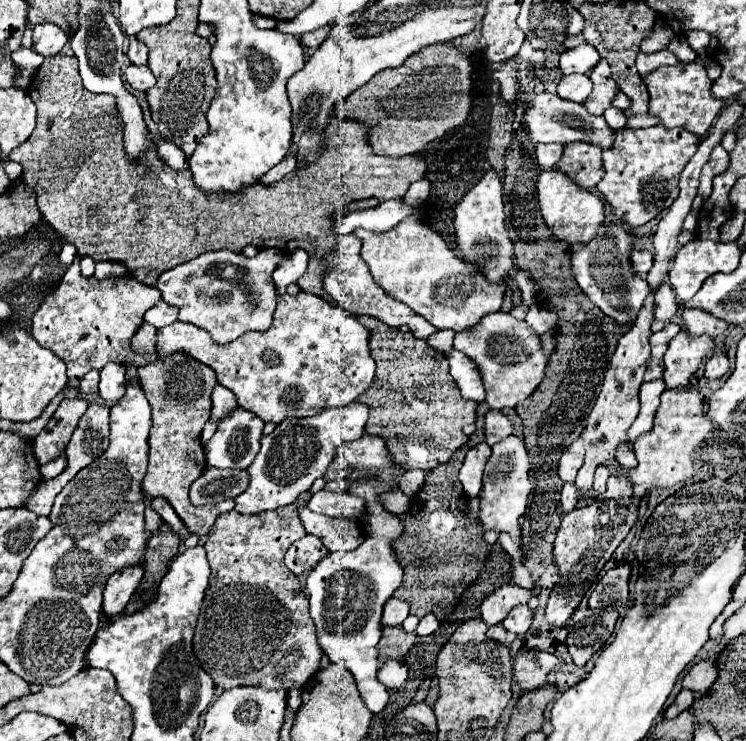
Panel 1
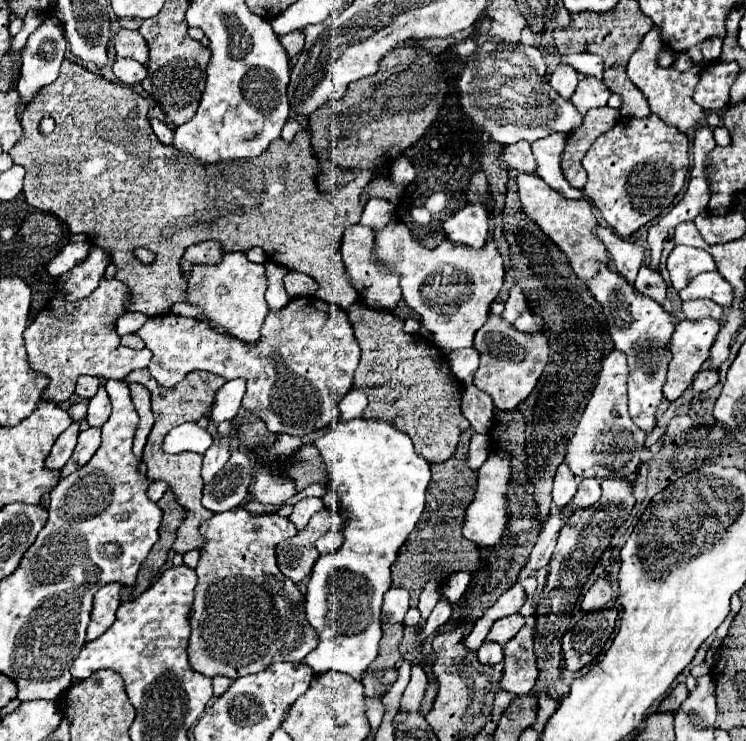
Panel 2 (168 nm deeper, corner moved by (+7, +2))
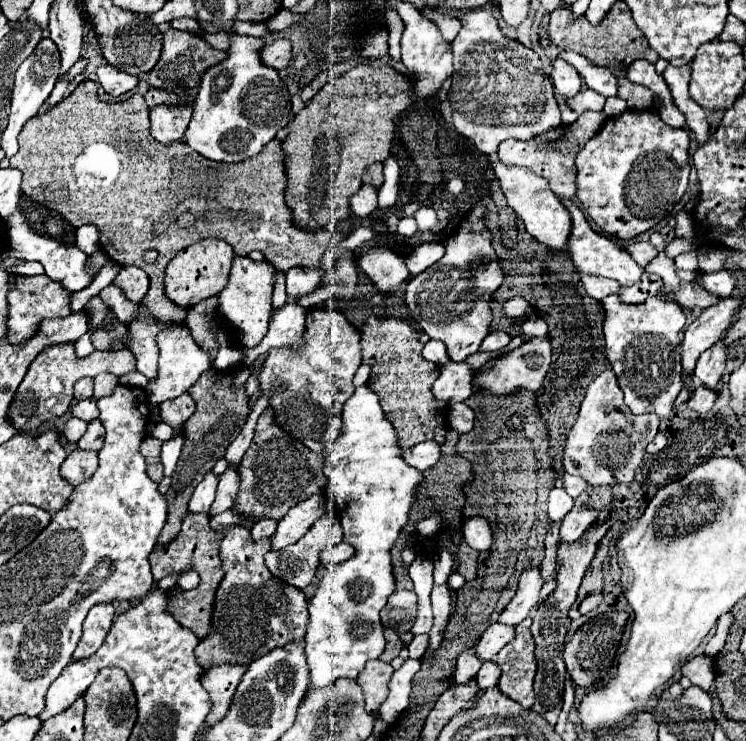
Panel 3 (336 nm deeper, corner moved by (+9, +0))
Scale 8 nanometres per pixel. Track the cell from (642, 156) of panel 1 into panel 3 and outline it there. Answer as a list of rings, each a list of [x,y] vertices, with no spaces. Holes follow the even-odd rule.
[[[628,109],[616,117],[610,117],[600,129],[600,133],[596,133],[576,155],[576,169],[578,169],[576,195],[582,201],[588,215],[604,233],[614,235],[618,239],[632,239],[654,227],[658,221],[666,219],[674,211],[676,203],[682,199],[690,175],[688,151],[690,151],[690,137],[686,129],[674,129],[666,125],[656,111]]]

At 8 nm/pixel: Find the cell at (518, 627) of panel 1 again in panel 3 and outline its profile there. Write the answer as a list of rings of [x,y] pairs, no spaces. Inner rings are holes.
[[[492,623],[482,633],[482,637],[478,641],[478,647],[476,647],[476,655],[480,657],[480,661],[490,661],[514,637],[516,637],[516,627],[508,627],[504,623]]]

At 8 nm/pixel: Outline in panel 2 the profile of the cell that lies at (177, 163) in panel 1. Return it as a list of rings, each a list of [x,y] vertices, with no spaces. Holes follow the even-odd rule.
[[[152,119],[150,123],[152,123],[152,129],[154,129],[156,137],[158,137],[164,145],[170,145],[170,143],[174,141],[174,129],[170,129],[166,123],[162,123],[162,121],[158,121],[158,119]]]

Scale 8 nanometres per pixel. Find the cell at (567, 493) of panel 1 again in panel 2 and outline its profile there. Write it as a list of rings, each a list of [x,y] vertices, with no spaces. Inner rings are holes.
[[[560,509],[558,515],[550,515],[538,535],[538,541],[536,545],[532,547],[532,553],[526,561],[526,569],[532,569],[532,571],[538,571],[542,569],[544,565],[548,565],[550,557],[552,557],[552,551],[556,547],[556,537],[558,537],[558,531],[562,529],[562,525],[566,523],[566,509]]]

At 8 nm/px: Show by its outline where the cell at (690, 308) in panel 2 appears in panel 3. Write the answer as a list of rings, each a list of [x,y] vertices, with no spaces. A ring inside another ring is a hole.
[[[682,283],[680,285],[680,291],[674,295],[674,301],[686,309],[686,311],[694,311],[694,313],[700,313],[704,311],[706,307],[712,307],[718,303],[718,299],[710,293],[706,293],[702,289],[702,285],[696,285],[696,283]]]

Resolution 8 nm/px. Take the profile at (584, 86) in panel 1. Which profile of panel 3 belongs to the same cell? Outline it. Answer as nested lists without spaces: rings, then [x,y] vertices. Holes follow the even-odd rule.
[[[556,59],[552,67],[554,67],[554,71],[552,71],[550,77],[552,77],[556,93],[560,93],[564,97],[576,95],[582,87],[582,79],[576,73],[576,69],[572,65],[568,65],[566,61],[562,61],[562,59]]]

